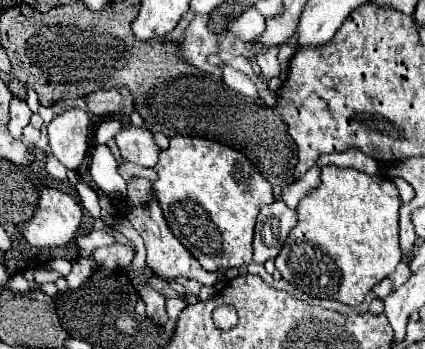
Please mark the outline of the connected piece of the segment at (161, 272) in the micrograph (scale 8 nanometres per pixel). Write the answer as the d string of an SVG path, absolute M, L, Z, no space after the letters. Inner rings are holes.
M153 200L145 210L133 210L129 214L129 222L133 224L133 228L141 234L141 238L145 242L147 264L151 266L151 270L155 272L155 276L159 276L163 280L177 280L177 278L185 276L185 278L193 278L193 280L201 282L203 286L213 286L217 280L223 278L223 270L217 270L217 272L203 270L201 264L191 256L191 252L185 246L181 246L181 242L169 230L169 226L167 226L167 222L163 218L163 212L161 212L157 200Z

